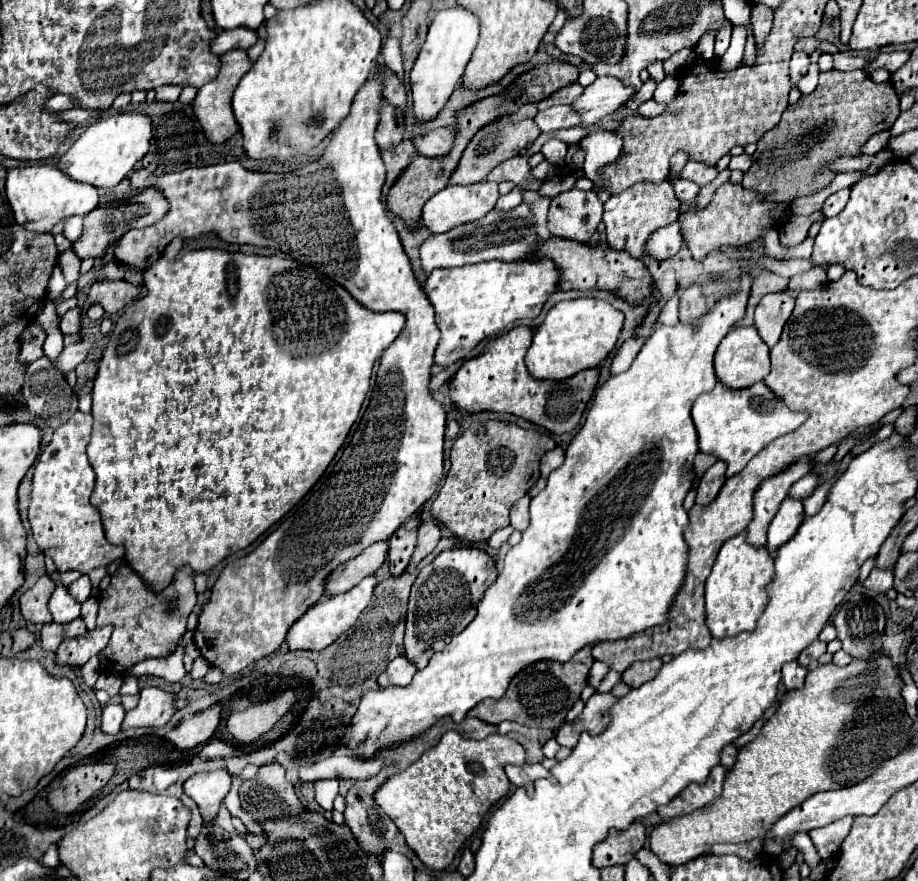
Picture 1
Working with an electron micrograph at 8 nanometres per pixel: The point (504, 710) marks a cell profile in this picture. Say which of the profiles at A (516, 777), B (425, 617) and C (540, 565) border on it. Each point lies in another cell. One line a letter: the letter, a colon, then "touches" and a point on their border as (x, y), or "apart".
A: apart
B: apart
C: touches (523, 668)

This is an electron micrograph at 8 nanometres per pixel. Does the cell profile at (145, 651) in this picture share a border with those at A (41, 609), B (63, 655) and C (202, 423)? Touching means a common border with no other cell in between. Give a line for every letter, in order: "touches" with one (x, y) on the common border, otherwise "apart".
A: apart
B: touches (110, 635)
C: touches (166, 585)

